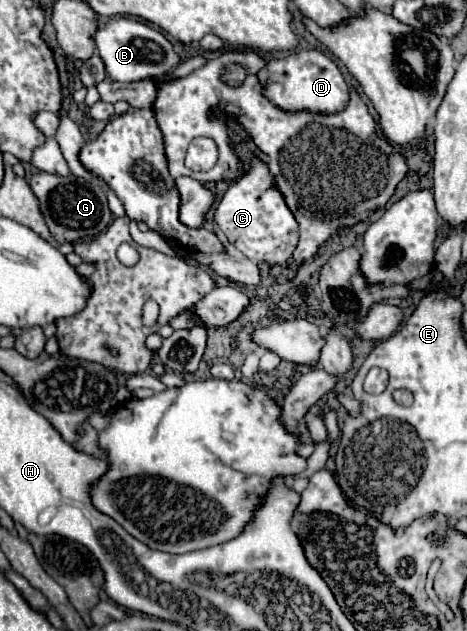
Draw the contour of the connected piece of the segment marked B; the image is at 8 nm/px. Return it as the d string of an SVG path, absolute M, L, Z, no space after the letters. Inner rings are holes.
M130 16L110 18L102 26L98 26L98 30L92 34L92 40L104 62L108 78L116 82L136 82L136 80L158 82L156 76L168 74L180 64L178 54L174 52L172 44L166 40L162 32Z

